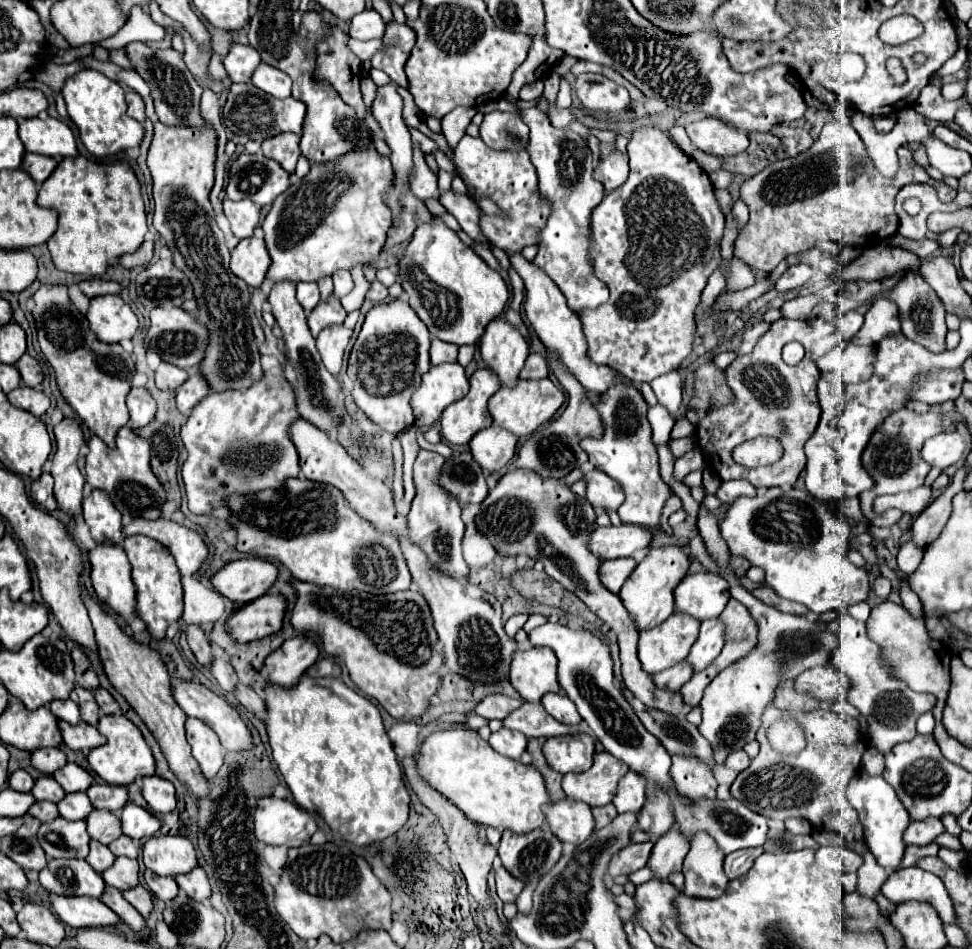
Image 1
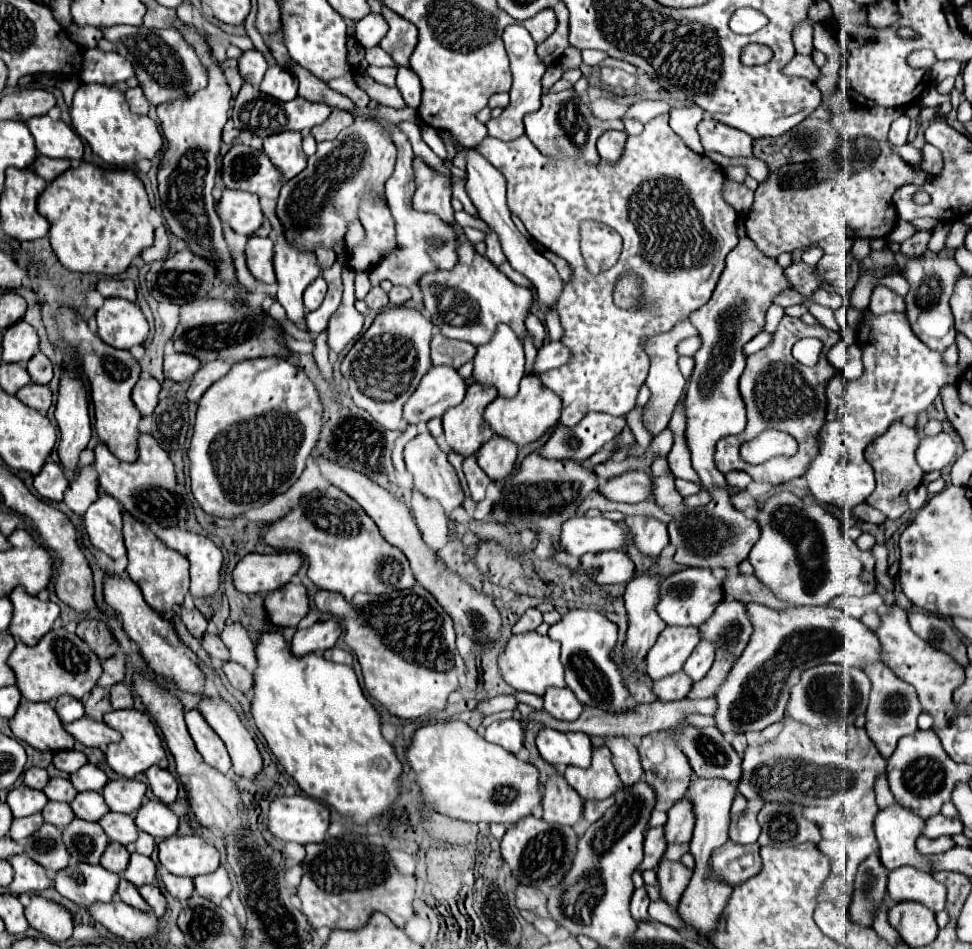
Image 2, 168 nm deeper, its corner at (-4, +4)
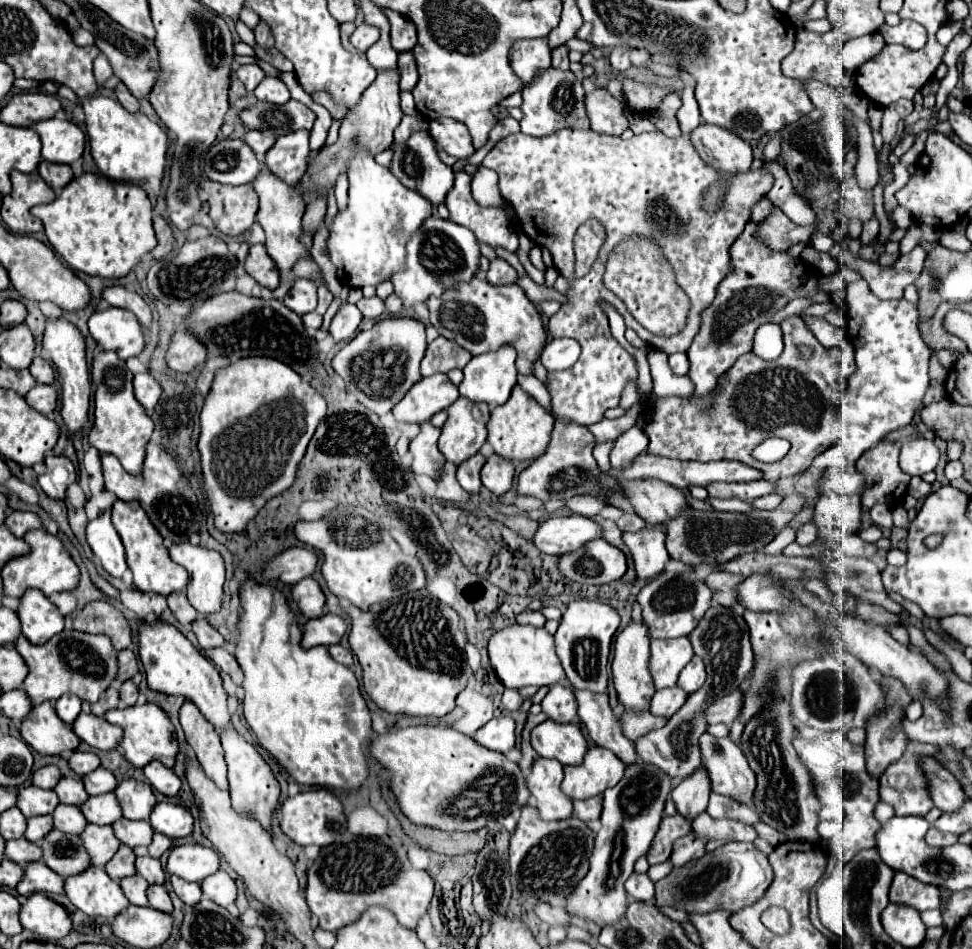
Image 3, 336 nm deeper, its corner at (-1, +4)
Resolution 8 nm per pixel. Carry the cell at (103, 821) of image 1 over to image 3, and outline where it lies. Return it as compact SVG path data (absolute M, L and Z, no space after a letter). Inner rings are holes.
M117 819L113 825L115 837L127 845L127 847L137 847L137 845L149 845L153 837L153 827L149 827L147 821L129 821L129 819Z

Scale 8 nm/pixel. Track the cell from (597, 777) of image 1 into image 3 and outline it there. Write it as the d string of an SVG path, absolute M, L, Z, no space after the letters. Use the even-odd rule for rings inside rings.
M591 747L581 765L567 765L561 789L571 799L589 799L621 781L625 765L607 749Z

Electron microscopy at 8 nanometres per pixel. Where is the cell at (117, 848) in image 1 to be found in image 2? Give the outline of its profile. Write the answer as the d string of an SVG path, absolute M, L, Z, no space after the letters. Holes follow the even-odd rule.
M140 833L138 841L136 841L136 851L142 855L152 855L154 847L156 847L156 839L148 833Z

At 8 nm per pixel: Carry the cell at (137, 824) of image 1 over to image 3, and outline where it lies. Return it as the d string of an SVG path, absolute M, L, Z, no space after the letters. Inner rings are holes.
M157 803L149 815L149 823L157 833L173 839L187 837L193 831L191 813L185 807L171 803Z

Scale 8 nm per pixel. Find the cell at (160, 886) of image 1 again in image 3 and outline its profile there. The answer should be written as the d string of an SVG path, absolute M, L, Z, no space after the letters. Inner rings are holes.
M171 875L171 885L173 885L173 891L177 893L177 897L185 905L195 905L201 899L201 885L199 883L189 883L177 875Z

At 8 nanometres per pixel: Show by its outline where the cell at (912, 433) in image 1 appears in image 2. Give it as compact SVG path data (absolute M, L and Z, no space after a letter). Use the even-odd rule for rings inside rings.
M896 421L890 425L890 429L884 435L874 439L864 451L866 461L872 465L872 469L876 473L876 489L866 499L866 503L870 507L882 511L888 519L898 519L908 511L907 493L922 483L924 471L916 463L916 455L914 455L918 443L920 443L920 437L918 437L916 429L910 429L910 427L902 425L900 421Z

